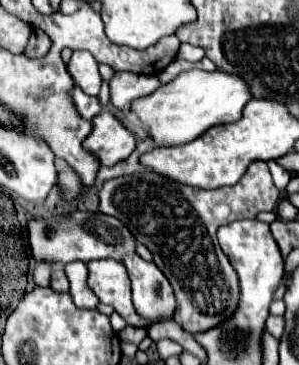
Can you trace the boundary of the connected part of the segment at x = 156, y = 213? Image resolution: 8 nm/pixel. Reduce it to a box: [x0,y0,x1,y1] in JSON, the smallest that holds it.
[99,161,279,333]

